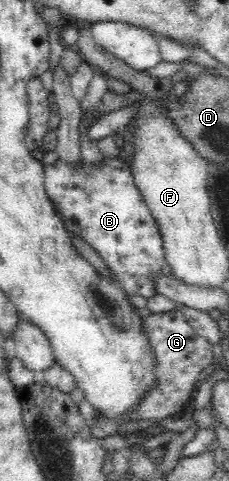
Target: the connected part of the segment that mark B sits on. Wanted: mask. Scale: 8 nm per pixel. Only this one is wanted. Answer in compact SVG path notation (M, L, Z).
M107 158L101 167L83 163L81 168L81 165L73 167L65 161L57 160L53 164L44 165L44 188L53 209L62 219L64 228L72 231L72 235L81 237L99 253L107 268L113 273L113 282L119 284L125 294L139 295L145 299L157 294L153 277L161 275L161 269L166 262L163 239L148 205L134 182L127 162L118 158Z

